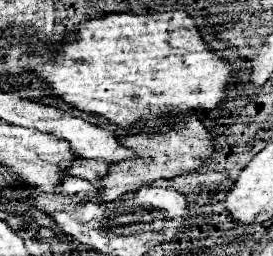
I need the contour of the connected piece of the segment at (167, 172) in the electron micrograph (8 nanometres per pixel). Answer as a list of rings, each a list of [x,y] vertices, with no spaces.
[[[187,116],[183,126],[163,132],[163,134],[135,134],[121,138],[123,146],[129,146],[135,152],[135,158],[123,160],[111,166],[109,174],[97,184],[103,188],[103,200],[111,202],[117,198],[123,198],[123,194],[133,194],[141,186],[153,186],[161,180],[171,180],[179,174],[195,172],[203,166],[203,162],[209,162],[213,154],[217,152],[213,144],[211,132],[203,126],[203,122],[195,116]]]

